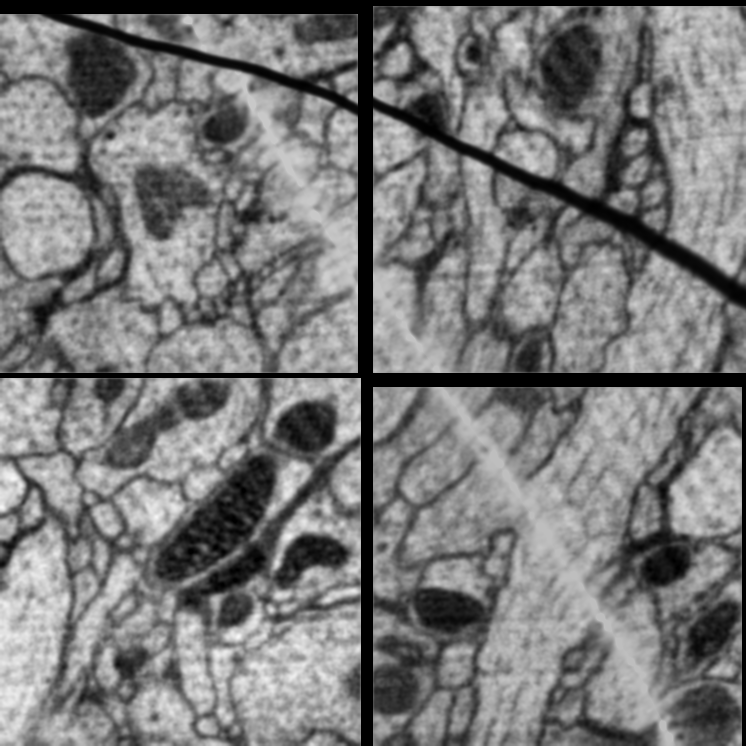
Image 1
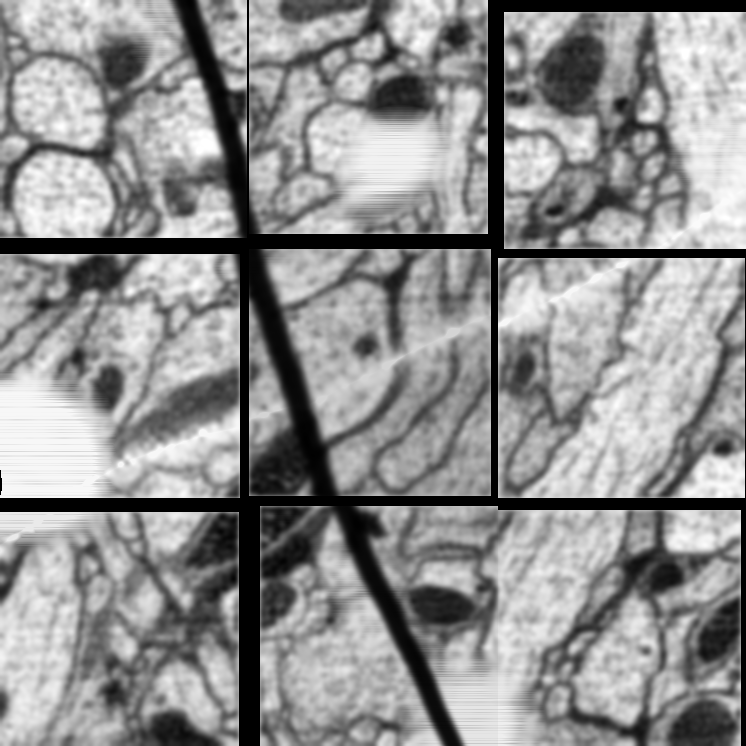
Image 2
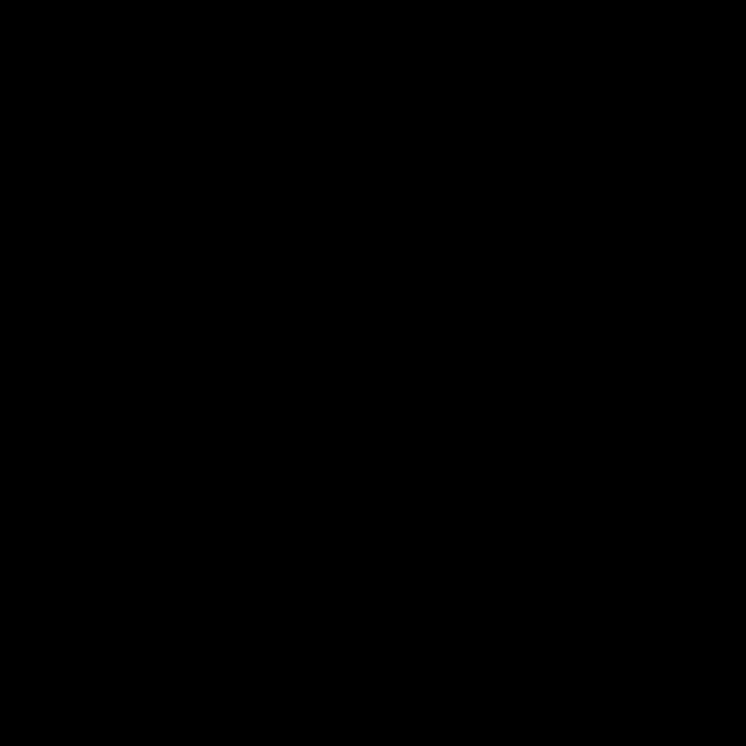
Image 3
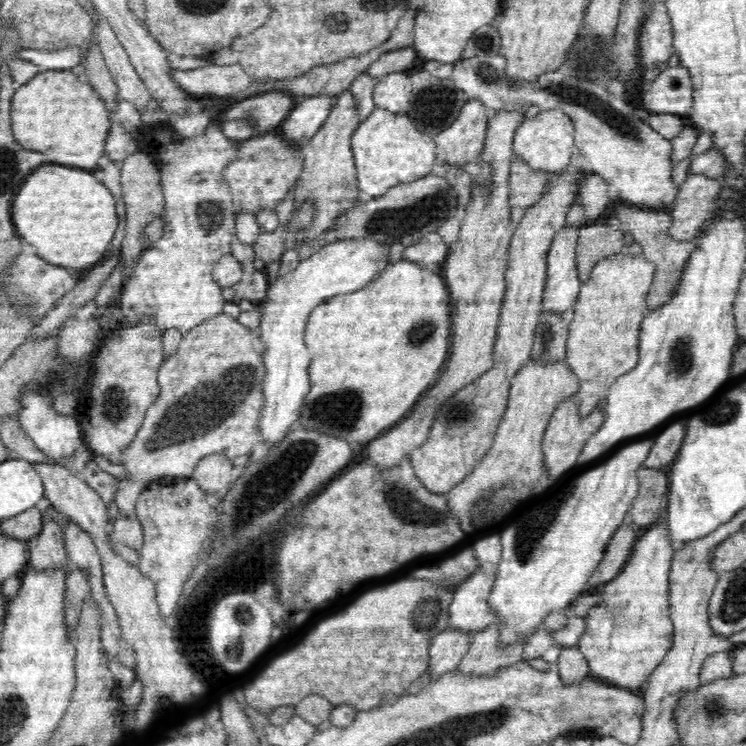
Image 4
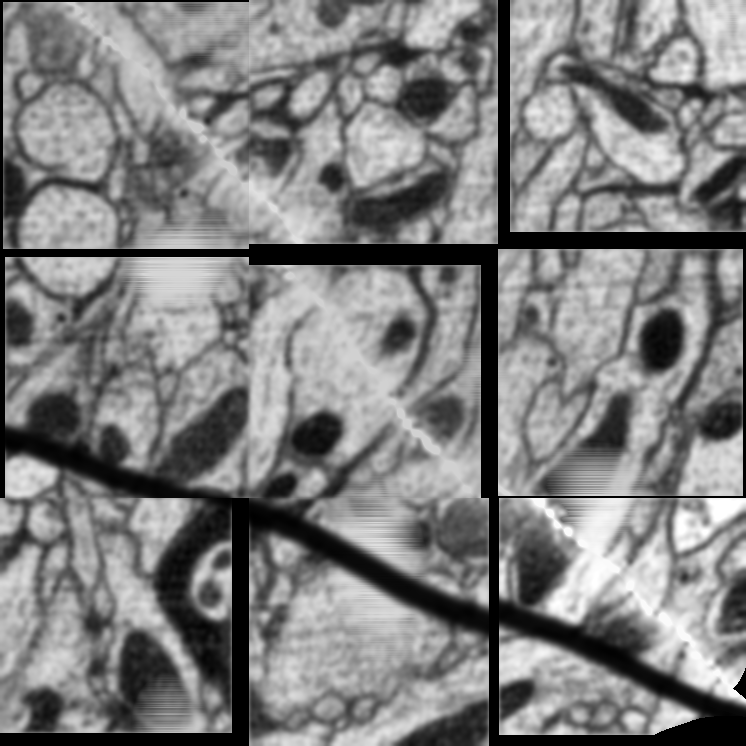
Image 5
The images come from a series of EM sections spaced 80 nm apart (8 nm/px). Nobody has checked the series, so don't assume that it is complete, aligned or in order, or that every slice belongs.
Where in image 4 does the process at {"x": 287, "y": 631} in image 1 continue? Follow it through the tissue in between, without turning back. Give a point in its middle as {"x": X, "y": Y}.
{"x": 357, "y": 633}

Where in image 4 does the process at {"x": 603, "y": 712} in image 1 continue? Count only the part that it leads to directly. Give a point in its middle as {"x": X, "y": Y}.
{"x": 626, "y": 637}

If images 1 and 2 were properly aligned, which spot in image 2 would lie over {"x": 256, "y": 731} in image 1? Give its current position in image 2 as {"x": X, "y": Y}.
{"x": 300, "y": 721}

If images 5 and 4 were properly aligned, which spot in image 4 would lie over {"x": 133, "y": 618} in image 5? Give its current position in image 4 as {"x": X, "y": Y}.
{"x": 155, "y": 673}

